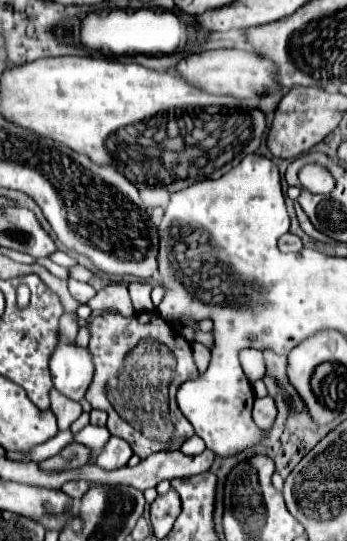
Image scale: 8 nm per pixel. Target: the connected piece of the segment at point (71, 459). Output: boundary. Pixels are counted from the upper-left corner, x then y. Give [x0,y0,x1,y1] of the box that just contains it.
[41,441,91,471]

